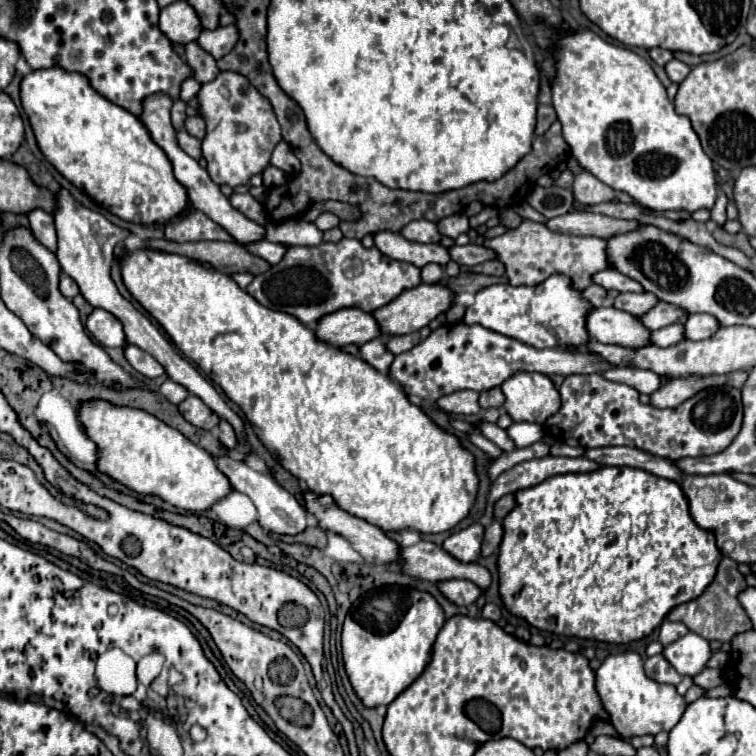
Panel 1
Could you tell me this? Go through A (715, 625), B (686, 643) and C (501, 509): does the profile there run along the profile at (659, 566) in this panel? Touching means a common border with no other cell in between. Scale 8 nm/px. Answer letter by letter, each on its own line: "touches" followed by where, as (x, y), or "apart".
A: touches (701, 593)
B: apart
C: touches (512, 508)

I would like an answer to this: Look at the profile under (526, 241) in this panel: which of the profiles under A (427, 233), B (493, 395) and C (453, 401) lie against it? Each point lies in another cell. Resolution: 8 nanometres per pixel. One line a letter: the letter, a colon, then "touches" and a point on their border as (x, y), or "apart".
A: apart
B: apart
C: apart

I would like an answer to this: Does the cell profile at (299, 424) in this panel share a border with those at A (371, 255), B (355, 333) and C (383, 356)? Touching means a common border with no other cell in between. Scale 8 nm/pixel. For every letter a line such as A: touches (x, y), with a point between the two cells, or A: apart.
A: touches (277, 311)
B: touches (323, 339)
C: touches (368, 362)

